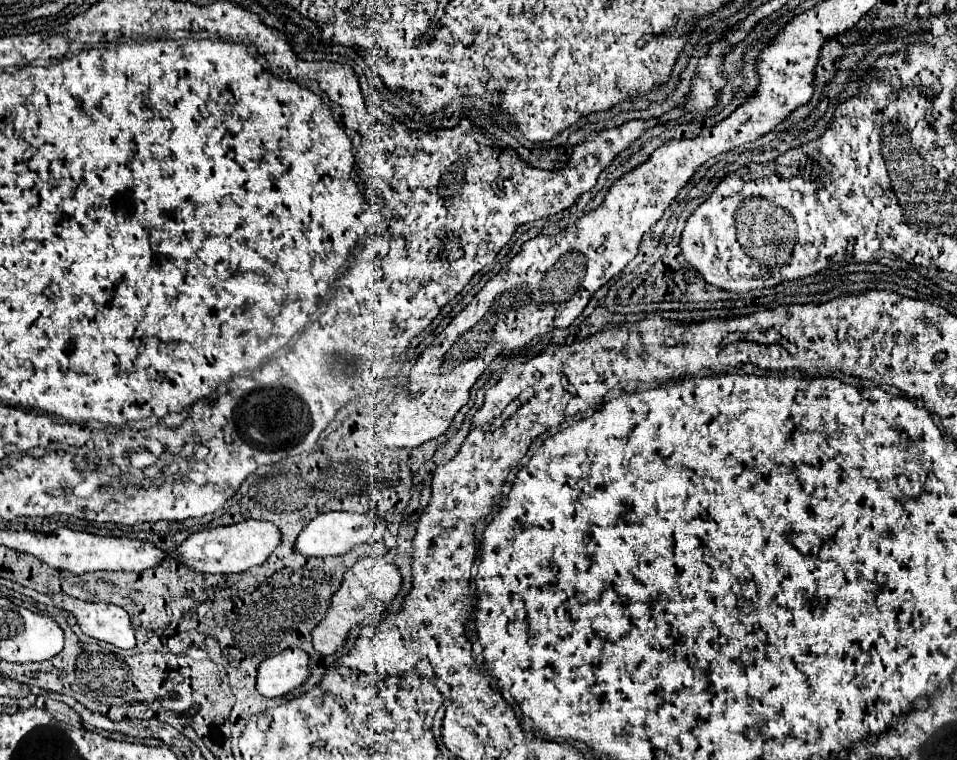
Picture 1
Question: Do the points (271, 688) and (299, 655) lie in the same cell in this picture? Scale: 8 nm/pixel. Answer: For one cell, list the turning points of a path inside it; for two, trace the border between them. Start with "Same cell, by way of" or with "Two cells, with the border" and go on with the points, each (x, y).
Same cell, by way of (288, 680)

